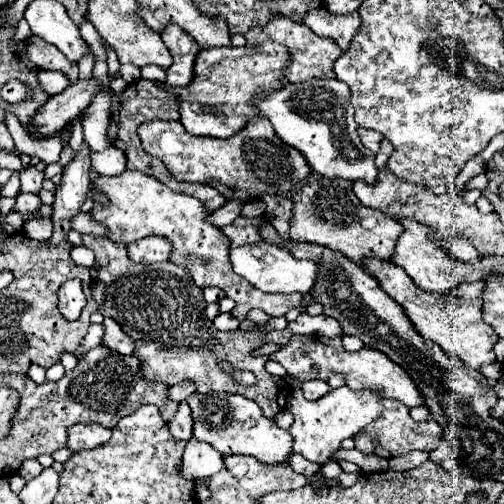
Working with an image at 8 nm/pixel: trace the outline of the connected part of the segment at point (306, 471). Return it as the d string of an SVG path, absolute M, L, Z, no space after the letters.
M292 453L289 456L288 462L296 473L300 473L307 478L310 478L313 487L316 487L316 489L320 489L320 487L322 487L322 482L318 481L316 477L314 477L316 471L319 469L319 465L317 463L308 461L306 458L296 453Z

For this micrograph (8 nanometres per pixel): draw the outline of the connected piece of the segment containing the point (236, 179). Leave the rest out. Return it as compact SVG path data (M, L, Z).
M264 117L252 119L240 133L230 139L214 137L194 137L180 121L148 121L138 127L138 135L144 151L158 157L166 169L178 181L200 181L218 189L226 199L234 201L254 201L264 193L270 195L290 195L302 179L312 175L312 169L304 155L280 141L272 123Z

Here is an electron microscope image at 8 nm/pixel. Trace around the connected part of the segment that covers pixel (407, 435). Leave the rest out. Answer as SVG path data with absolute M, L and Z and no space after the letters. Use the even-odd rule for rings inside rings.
M382 399L382 413L380 417L368 425L366 429L362 429L362 433L370 433L372 437L372 443L374 443L374 455L378 457L384 457L384 459L390 459L390 457L396 457L396 455L404 455L412 449L420 449L420 451L434 451L440 447L440 425L430 419L426 423L416 423L408 409L404 405L400 405L398 401L392 401L392 399Z

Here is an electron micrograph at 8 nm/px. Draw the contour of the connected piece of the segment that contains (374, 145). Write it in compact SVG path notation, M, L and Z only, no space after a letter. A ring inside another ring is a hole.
M358 127L358 135L360 135L360 139L362 139L362 143L372 151L372 153L376 153L378 151L378 145L380 145L380 141L382 141L382 137L376 133L376 131L372 131L372 129L362 129L362 127Z

